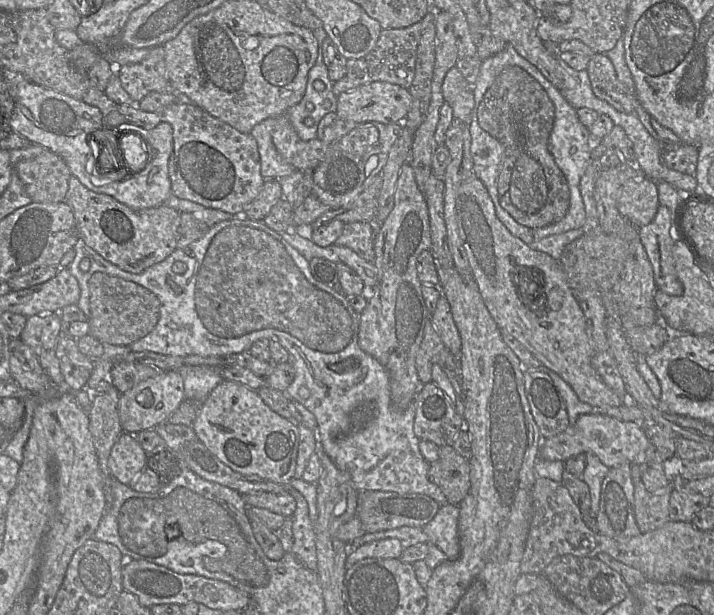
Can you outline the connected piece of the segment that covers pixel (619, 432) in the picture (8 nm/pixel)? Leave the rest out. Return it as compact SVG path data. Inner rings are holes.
M601 413L584 414L564 432L542 439L539 457L548 461L565 462L573 456L592 452L609 468L624 463L640 465L645 461L646 450L651 443L645 425L633 421L621 421Z

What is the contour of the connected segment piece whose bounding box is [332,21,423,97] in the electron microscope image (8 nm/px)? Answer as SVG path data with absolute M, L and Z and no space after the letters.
M422 21L404 28L382 29L370 53L359 59L347 59L347 72L343 78L333 83L333 93L338 97L343 92L375 81L388 82L409 89L415 76L417 47L422 30Z

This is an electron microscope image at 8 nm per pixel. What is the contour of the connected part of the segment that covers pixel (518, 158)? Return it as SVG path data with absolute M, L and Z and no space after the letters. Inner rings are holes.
M519 66L506 67L478 107L478 123L504 148L498 176L500 205L521 225L536 229L560 221L570 206L567 179L549 151L555 107L545 89Z

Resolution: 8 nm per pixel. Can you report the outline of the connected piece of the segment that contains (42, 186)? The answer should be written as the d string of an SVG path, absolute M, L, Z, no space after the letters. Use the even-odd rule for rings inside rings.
M44 149L36 157L20 160L16 172L32 202L59 203L65 200L72 174L61 156Z

